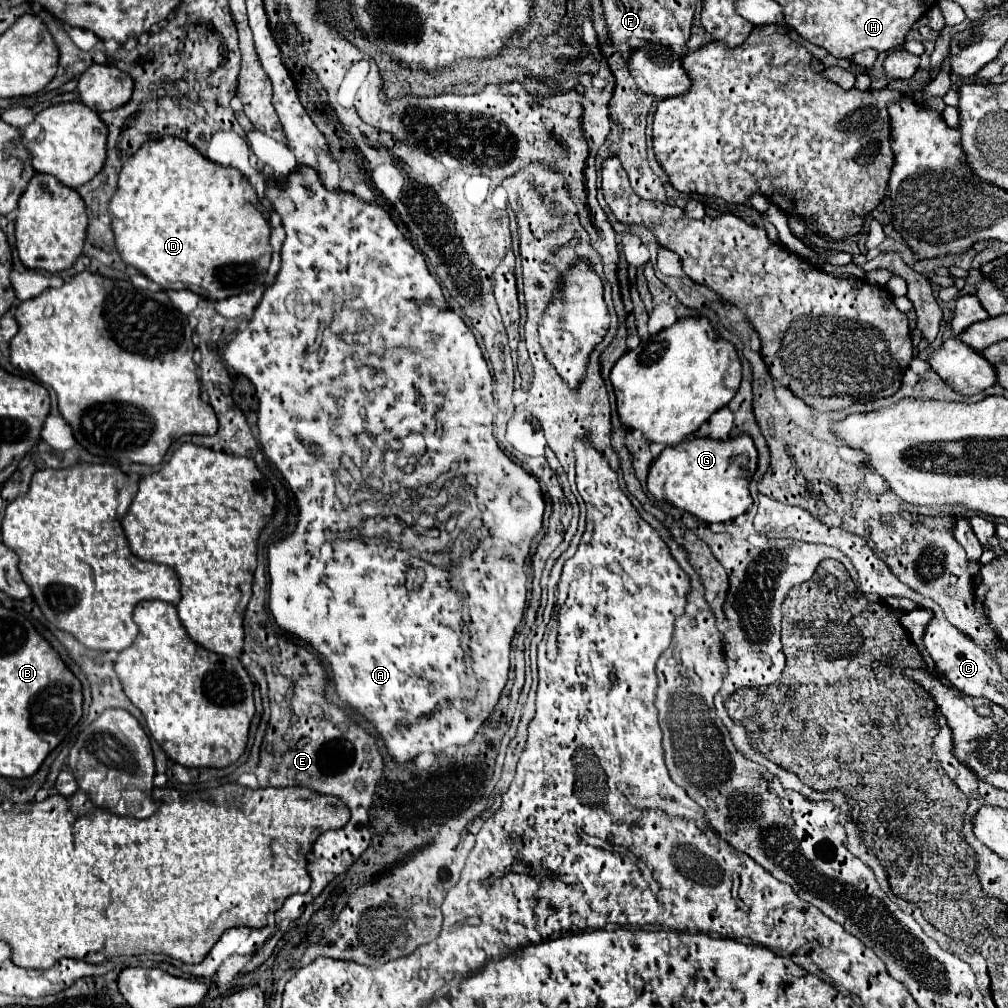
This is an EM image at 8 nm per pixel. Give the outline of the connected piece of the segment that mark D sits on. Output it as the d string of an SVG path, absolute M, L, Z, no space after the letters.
M164 136L146 142L122 168L118 190L110 200L112 230L122 260L158 282L164 290L192 290L208 300L224 300L264 284L272 258L270 224L262 214L260 198L248 180L234 168L210 162L182 138Z

